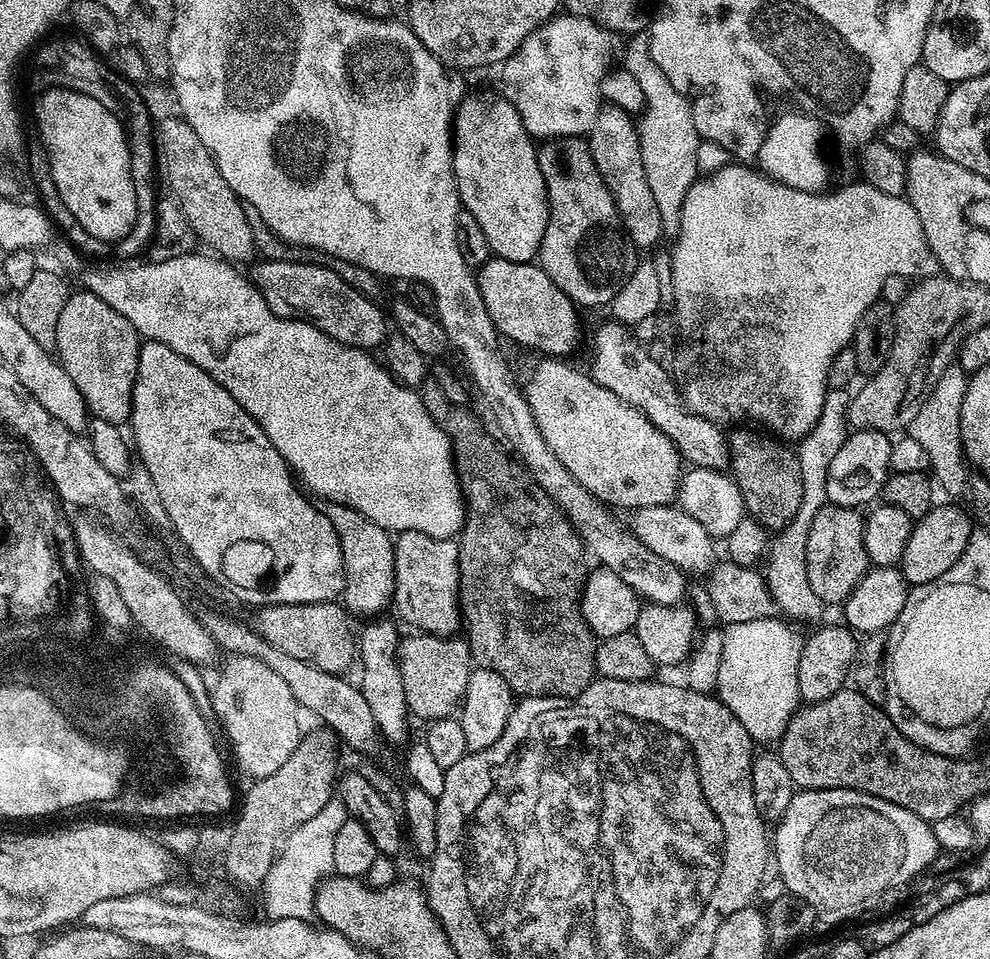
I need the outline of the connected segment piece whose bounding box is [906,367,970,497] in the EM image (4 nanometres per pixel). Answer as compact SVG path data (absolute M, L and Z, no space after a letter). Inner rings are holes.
M960 367L958 369L958 388L940 388L938 392L931 392L924 399L918 414L908 423L906 429L906 435L914 439L926 450L928 468L934 477L935 483L939 487L941 484L950 495L960 497L965 495L969 474L969 469L966 467L964 449L960 447L962 398L968 389L969 379L969 373Z

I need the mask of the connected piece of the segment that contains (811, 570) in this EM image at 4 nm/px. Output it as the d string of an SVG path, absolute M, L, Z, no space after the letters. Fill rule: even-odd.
M826 503L810 522L806 538L805 568L809 584L825 605L843 605L858 586L861 578L870 571L870 561L864 541L864 516L855 508Z

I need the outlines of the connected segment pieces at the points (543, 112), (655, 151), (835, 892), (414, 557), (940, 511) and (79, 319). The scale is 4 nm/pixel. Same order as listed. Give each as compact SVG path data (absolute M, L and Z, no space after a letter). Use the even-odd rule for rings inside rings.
M560 14L532 31L523 40L522 46L504 61L500 68L504 88L502 94L518 110L530 136L545 140L558 136L587 135L602 107L601 80L613 65L616 40L615 33L600 28L592 20Z
M633 34L627 37L622 67L638 82L642 89L644 103L638 116L642 166L648 164L646 182L652 180L652 192L688 192L698 179L698 146L701 142L694 126L692 105L689 97L670 86L666 74L658 67L658 62L650 58L647 35Z
M849 788L826 790L800 790L793 795L786 814L775 825L776 836L771 837L770 848L774 853L774 868L780 871L780 880L787 891L801 898L813 908L824 912L848 912L891 888L900 888L912 880L938 853L938 845L927 820L894 806L882 798Z
M402 532L395 537L394 540L394 578L396 585L394 586L393 605L396 608L399 616L408 624L416 627L417 631L432 636L446 636L453 637L461 627L462 617L459 609L459 594L460 594L460 546L455 539L449 538L443 540L442 538L434 538L427 536L421 532Z
M937 503L926 515L913 523L906 550L898 565L904 579L909 585L915 586L929 584L934 582L934 578L946 574L946 570L950 570L950 566L954 566L958 558L962 558L962 550L966 550L973 527L973 521L963 507L960 509L952 504Z
M73 291L66 306L62 306L55 355L66 374L70 374L74 386L78 386L89 413L95 419L121 426L129 423L141 343L141 337L131 322L92 292Z

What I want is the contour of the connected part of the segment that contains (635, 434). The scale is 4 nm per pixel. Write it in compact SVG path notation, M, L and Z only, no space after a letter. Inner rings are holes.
M540 358L528 372L528 377L522 380L522 391L526 402L534 416L534 422L550 450L594 494L605 506L628 508L635 510L640 507L671 505L677 499L677 489L682 477L682 461L680 451L673 446L670 438L654 426L636 408L632 408L618 394L610 394L606 386L598 386L587 371L579 372L571 368L568 362L560 358Z

